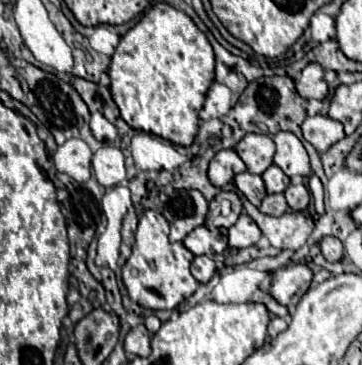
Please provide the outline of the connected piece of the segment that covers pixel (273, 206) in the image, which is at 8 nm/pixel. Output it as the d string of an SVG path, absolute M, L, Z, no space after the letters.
M267 194L263 204L259 206L259 210L269 216L281 216L289 210L289 206L287 206L287 200L283 194Z

